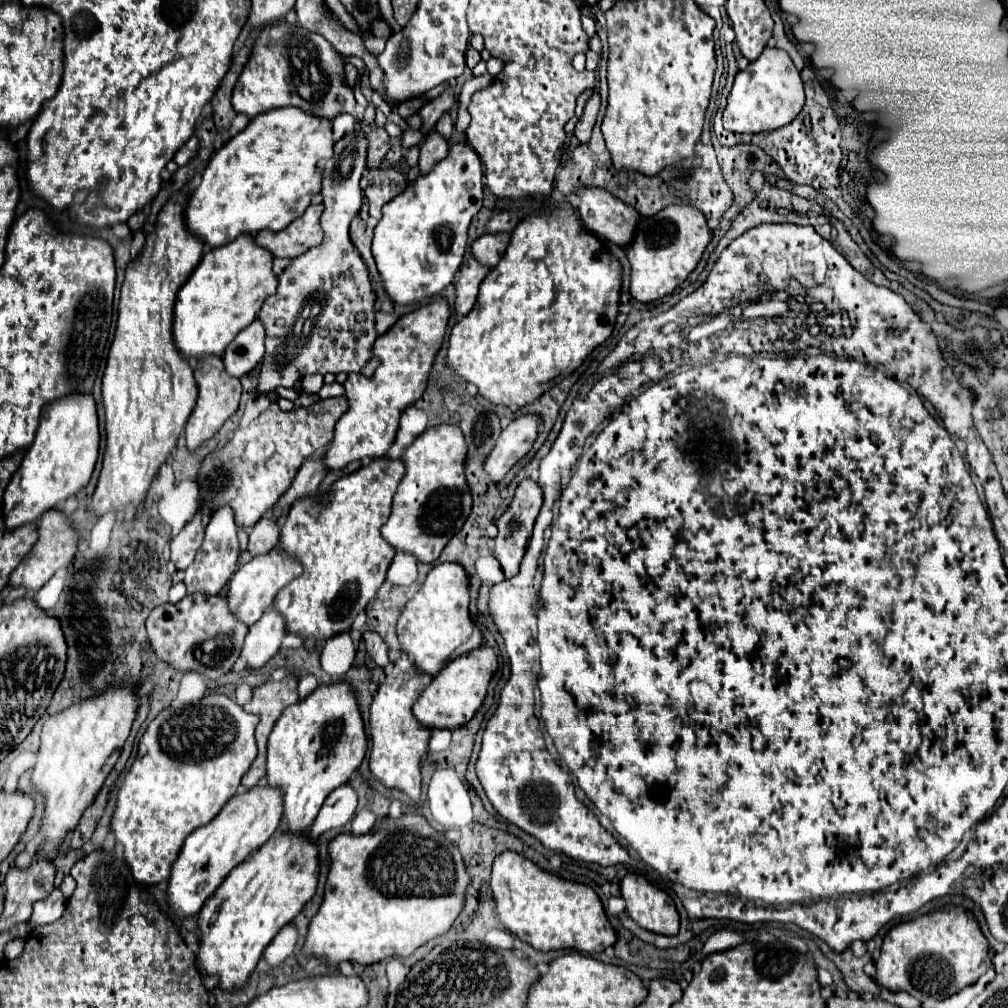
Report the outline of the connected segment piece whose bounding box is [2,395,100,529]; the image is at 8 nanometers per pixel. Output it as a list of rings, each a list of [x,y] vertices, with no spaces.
[[[64,397],[42,409],[42,421],[34,445],[26,451],[22,465],[12,475],[4,493],[4,525],[16,529],[40,521],[40,517],[84,489],[92,477],[100,447],[96,403],[90,397]]]

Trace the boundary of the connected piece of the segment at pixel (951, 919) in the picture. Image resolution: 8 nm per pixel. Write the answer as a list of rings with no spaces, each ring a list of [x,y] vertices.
[[[938,907],[928,915],[892,927],[876,961],[876,983],[888,991],[906,991],[918,1001],[946,999],[978,981],[990,969],[988,941],[974,915],[962,907]]]

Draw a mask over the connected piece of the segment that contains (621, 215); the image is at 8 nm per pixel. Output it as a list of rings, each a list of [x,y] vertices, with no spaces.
[[[578,187],[580,197],[578,215],[584,227],[616,245],[626,245],[634,235],[634,225],[638,223],[638,213],[630,209],[624,201],[618,201],[610,191],[600,187]]]

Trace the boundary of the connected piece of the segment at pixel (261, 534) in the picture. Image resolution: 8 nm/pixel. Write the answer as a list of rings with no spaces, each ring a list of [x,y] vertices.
[[[270,515],[262,517],[252,529],[250,529],[250,541],[248,541],[248,553],[252,557],[266,555],[278,545],[278,521],[274,521]]]

